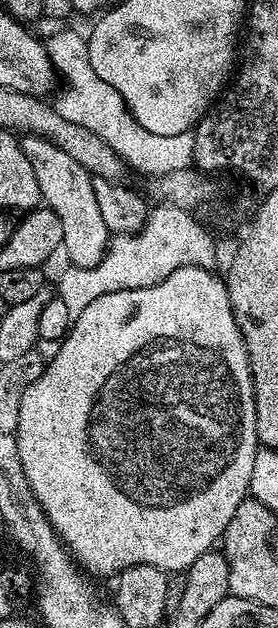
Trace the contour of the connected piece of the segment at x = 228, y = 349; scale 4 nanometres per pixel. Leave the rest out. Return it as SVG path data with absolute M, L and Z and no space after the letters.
M185 266L160 280L160 284L96 296L80 316L73 318L65 338L60 341L59 352L45 363L40 377L26 389L20 400L16 437L24 476L28 476L28 484L36 500L40 500L52 528L56 528L62 543L87 575L117 576L140 564L158 566L170 572L185 572L200 556L215 549L232 516L236 516L236 508L240 508L250 493L253 461L260 449L252 368L244 336L232 312L228 288L214 272L205 266Z

